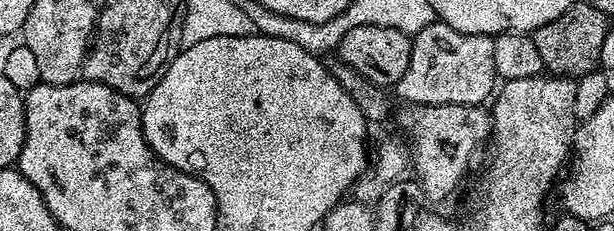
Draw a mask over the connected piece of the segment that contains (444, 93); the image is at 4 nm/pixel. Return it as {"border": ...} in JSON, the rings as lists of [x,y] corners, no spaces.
{"border":[[[435,21],[412,36],[413,48],[407,73],[403,73],[395,85],[395,92],[399,98],[405,99],[401,101],[406,104],[481,105],[486,102],[485,98],[488,100],[494,94],[499,83],[495,69],[494,36],[468,35],[465,31],[456,31],[449,23],[452,22]]]}

